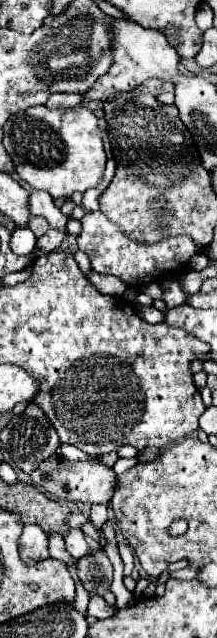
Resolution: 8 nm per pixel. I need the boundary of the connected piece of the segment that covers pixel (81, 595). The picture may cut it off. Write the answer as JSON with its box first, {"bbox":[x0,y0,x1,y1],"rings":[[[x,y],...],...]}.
{"bbox":[67,564,90,615],"rings":[[[67,564],[67,566],[76,583],[76,597],[74,601],[74,607],[78,612],[87,615],[87,607],[90,598],[89,593],[86,591],[86,589],[84,589],[82,583],[80,583],[80,580],[76,575],[75,566],[70,564]]]}

